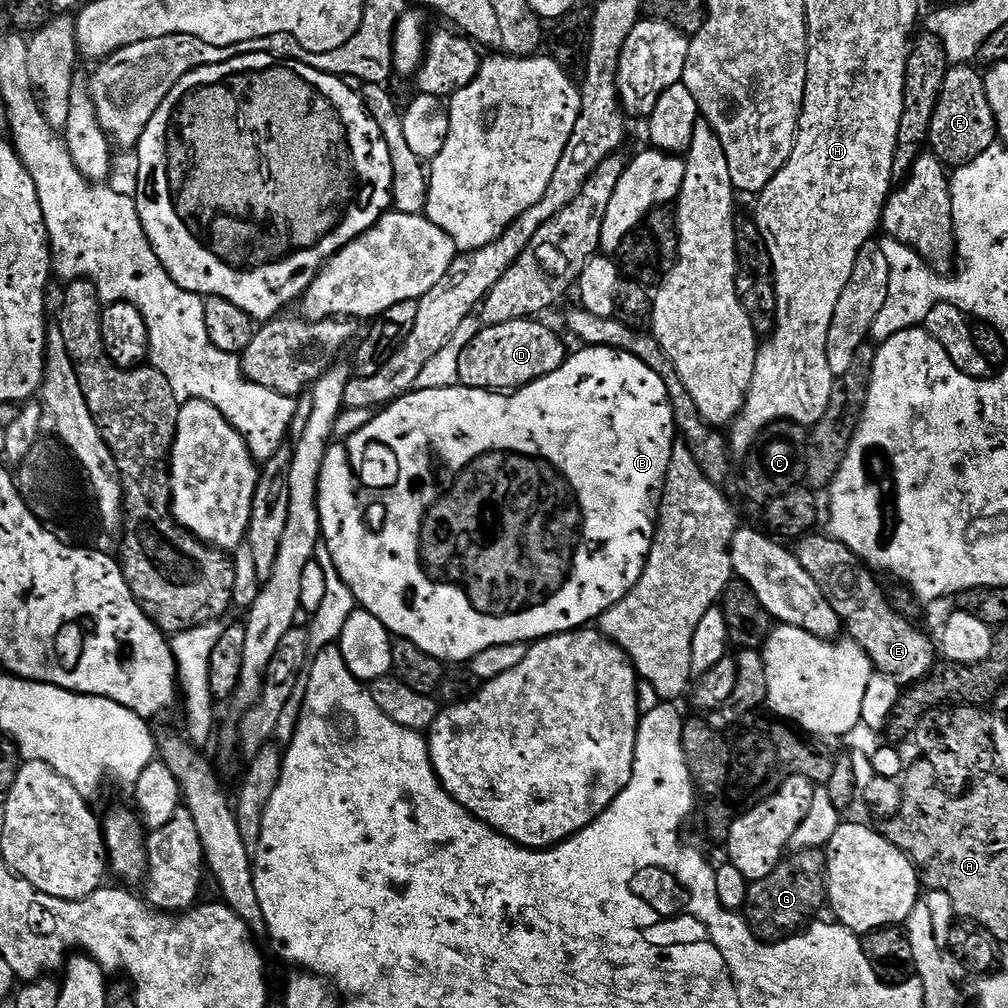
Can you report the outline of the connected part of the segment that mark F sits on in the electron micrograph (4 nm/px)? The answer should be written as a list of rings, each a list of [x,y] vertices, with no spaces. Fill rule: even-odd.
[[[971,63],[949,67],[946,82],[942,82],[942,94],[938,94],[938,106],[934,106],[928,142],[931,151],[945,166],[974,162],[978,154],[986,154],[986,150],[998,140],[994,110],[990,110],[990,101],[986,98],[984,77],[972,67]]]

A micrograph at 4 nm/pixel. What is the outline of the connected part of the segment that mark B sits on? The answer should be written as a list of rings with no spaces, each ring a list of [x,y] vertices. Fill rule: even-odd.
[[[584,346],[579,350],[581,352],[573,351],[564,361],[564,365],[558,370],[554,370],[554,374],[546,374],[542,378],[530,382],[524,388],[509,392],[490,392],[487,388],[466,388],[463,386],[439,388],[438,390],[416,388],[379,409],[373,415],[372,421],[366,426],[362,426],[362,430],[358,430],[358,434],[354,434],[346,441],[333,443],[329,447],[326,458],[322,462],[322,474],[318,478],[318,514],[320,515],[322,543],[330,550],[330,558],[334,558],[334,566],[338,566],[338,574],[342,578],[342,582],[346,582],[346,586],[350,586],[357,605],[363,611],[374,614],[374,618],[378,618],[378,622],[382,622],[382,626],[386,626],[386,630],[391,632],[393,637],[414,642],[414,646],[418,646],[418,650],[426,650],[426,654],[430,654],[435,660],[441,662],[470,662],[475,656],[482,654],[482,650],[490,650],[490,646],[502,646],[506,642],[528,644],[543,640],[545,636],[556,636],[560,632],[575,632],[591,625],[593,622],[599,621],[600,615],[606,610],[610,610],[610,606],[622,602],[622,598],[626,598],[626,594],[630,594],[630,590],[638,582],[638,578],[642,578],[642,570],[646,566],[648,555],[652,553],[652,536],[656,533],[655,519],[658,515],[658,504],[654,496],[652,500],[652,492],[660,494],[664,490],[664,479],[670,466],[672,446],[678,440],[676,415],[672,412],[672,404],[668,401],[668,391],[662,378],[658,378],[658,374],[654,374],[654,370],[650,370],[650,366],[646,366],[646,362],[642,362],[625,352],[620,352],[616,348]]]

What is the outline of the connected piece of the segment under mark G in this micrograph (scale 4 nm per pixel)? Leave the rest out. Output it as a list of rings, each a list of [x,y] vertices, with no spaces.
[[[811,848],[801,852],[792,852],[781,860],[777,868],[766,878],[753,880],[748,886],[746,919],[749,924],[776,932],[787,924],[800,924],[811,921],[816,911],[826,904],[828,895],[828,857],[825,849]]]

